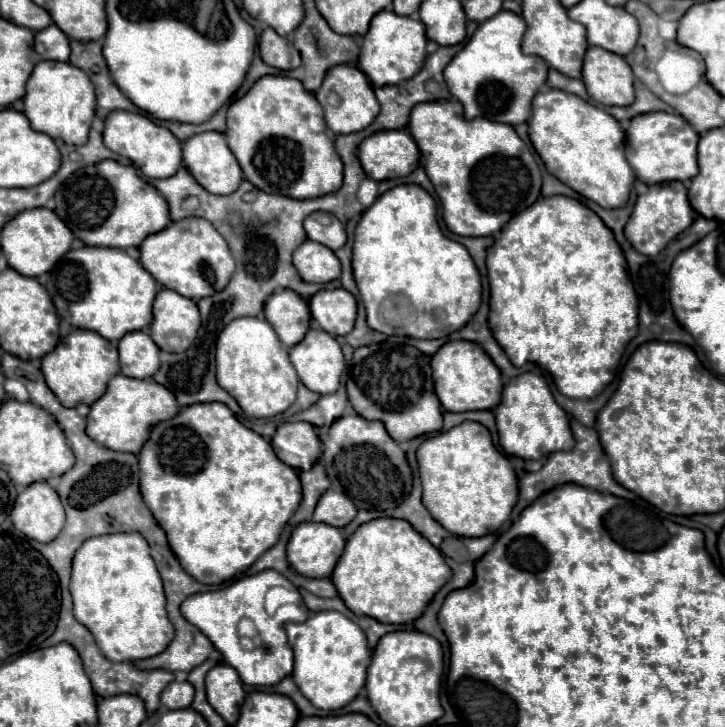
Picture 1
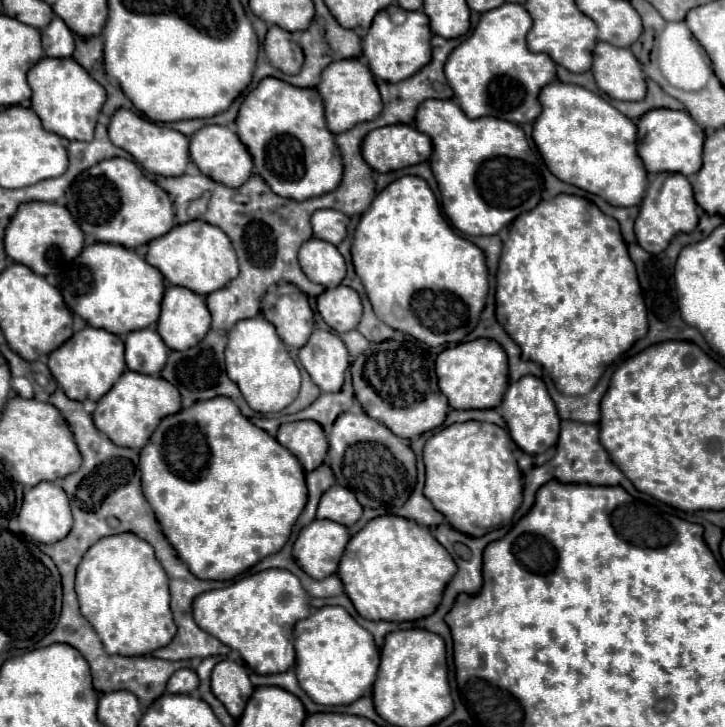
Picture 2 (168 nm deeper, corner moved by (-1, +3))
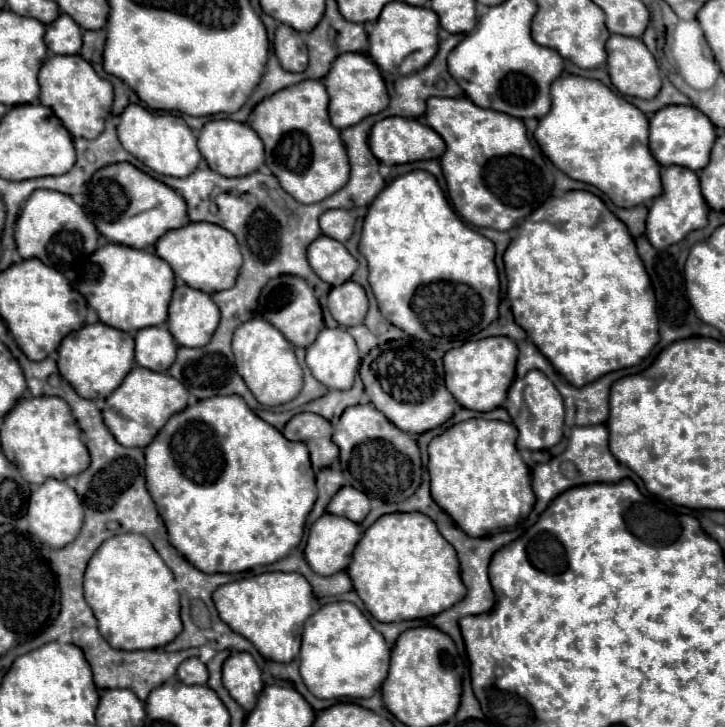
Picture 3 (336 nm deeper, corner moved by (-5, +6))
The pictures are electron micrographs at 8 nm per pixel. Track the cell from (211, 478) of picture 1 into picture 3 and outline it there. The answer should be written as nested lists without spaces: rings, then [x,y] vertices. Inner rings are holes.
[[[213,396],[209,400],[199,400],[193,406],[187,406],[185,410],[177,412],[175,416],[169,418],[169,422],[165,424],[165,428],[161,428],[161,432],[155,436],[155,440],[145,448],[145,460],[147,460],[147,468],[145,468],[145,478],[147,478],[147,490],[151,494],[151,498],[157,504],[157,510],[167,526],[169,532],[169,542],[201,572],[205,574],[215,574],[215,572],[225,572],[225,574],[235,574],[235,572],[245,572],[251,570],[253,566],[267,566],[273,564],[281,558],[285,558],[289,554],[291,548],[295,548],[301,538],[303,538],[303,528],[305,528],[305,520],[307,514],[311,512],[315,498],[317,498],[317,488],[315,488],[315,474],[311,470],[311,462],[309,462],[309,452],[305,448],[305,444],[301,442],[289,442],[285,440],[285,436],[275,430],[271,424],[263,422],[259,416],[255,416],[251,412],[251,408],[245,404],[245,400],[241,400],[241,396]]]

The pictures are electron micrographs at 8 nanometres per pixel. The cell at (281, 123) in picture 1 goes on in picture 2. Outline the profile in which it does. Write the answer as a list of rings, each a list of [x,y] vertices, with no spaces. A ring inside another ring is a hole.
[[[267,77],[245,97],[235,125],[237,135],[253,155],[255,173],[265,179],[265,183],[273,189],[273,193],[293,201],[305,201],[331,193],[341,183],[343,177],[341,153],[339,147],[335,145],[335,135],[331,135],[331,131],[327,129],[323,115],[323,101],[317,89],[301,89],[285,81]]]

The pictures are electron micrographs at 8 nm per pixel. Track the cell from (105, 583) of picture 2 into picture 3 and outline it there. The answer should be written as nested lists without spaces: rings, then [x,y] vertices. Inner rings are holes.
[[[119,534],[105,540],[91,556],[85,570],[85,600],[91,606],[101,636],[115,650],[151,650],[163,648],[183,630],[179,618],[179,592],[175,588],[173,572],[155,552],[153,544],[141,534]]]

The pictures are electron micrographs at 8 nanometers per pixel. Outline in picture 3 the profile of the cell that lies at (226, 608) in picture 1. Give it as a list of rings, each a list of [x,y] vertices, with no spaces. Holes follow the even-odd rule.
[[[263,572],[219,586],[213,592],[219,618],[237,634],[247,638],[263,658],[273,662],[291,662],[301,648],[303,622],[315,612],[315,600],[309,582],[297,572]]]

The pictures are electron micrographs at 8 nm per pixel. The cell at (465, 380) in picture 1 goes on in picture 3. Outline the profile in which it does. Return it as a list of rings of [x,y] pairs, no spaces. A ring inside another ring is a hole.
[[[491,336],[483,340],[465,342],[459,348],[451,348],[443,356],[445,366],[445,384],[453,398],[469,410],[495,410],[503,406],[507,390],[515,378],[515,362],[517,362],[517,344],[507,336]]]

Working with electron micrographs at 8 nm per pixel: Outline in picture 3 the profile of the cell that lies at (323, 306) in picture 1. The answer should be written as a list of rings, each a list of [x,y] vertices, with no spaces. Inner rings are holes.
[[[349,280],[349,284],[341,284],[337,288],[331,288],[327,298],[327,308],[331,316],[339,322],[339,326],[349,328],[363,322],[367,314],[367,296],[365,290]]]

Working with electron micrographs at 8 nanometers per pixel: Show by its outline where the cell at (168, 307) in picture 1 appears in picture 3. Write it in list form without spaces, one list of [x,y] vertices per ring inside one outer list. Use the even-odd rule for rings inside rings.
[[[177,286],[169,304],[169,332],[179,346],[209,344],[219,324],[219,308],[209,294]]]

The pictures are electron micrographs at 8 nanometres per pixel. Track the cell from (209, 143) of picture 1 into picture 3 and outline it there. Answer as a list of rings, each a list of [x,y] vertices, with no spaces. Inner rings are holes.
[[[211,120],[211,122],[207,122],[199,132],[197,146],[199,146],[201,156],[207,160],[209,168],[221,176],[227,176],[227,178],[247,176],[247,174],[255,172],[265,162],[261,138],[247,124],[233,122],[233,120]]]

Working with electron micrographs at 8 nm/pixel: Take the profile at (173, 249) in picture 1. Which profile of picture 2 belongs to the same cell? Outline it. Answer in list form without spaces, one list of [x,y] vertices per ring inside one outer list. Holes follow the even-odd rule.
[[[189,221],[177,225],[161,239],[153,239],[149,243],[147,263],[157,267],[169,283],[187,287],[199,295],[209,295],[225,287],[239,273],[237,255],[233,251],[229,237],[219,227],[203,221]]]

